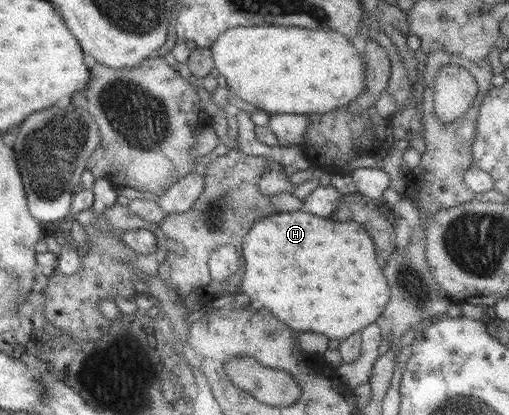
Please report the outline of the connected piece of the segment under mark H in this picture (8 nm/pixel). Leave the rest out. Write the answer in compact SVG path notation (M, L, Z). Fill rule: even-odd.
M275 212L255 222L243 236L243 258L245 276L241 290L251 300L259 300L279 322L295 332L319 332L339 341L375 322L389 300L383 272L375 262L373 242L355 222L331 222L309 212Z

